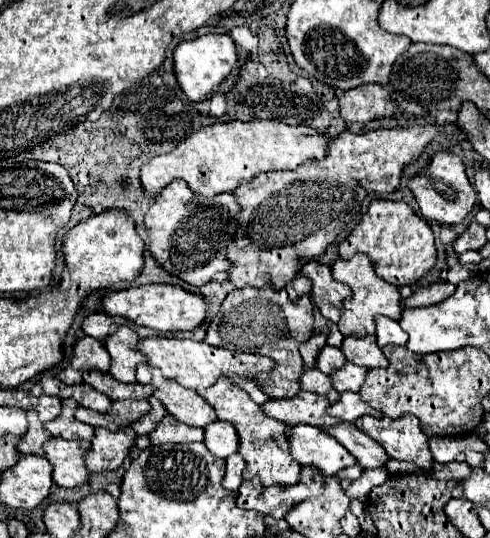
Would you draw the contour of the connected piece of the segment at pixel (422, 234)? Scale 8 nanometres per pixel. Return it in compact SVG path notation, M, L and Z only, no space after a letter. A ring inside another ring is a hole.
M372 199L360 223L338 245L338 257L348 259L354 253L368 255L376 275L380 275L384 281L396 287L416 283L436 263L436 247L430 225L424 219L420 219L414 213L414 209L408 207L404 201L390 199Z

